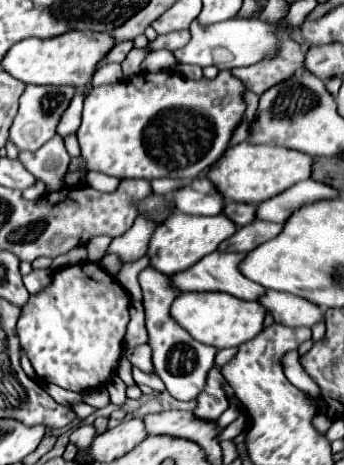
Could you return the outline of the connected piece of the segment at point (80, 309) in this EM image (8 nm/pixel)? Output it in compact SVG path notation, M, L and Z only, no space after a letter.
M94 262L74 264L58 270L46 290L30 296L26 306L20 310L20 318L16 324L20 346L30 358L38 378L72 392L84 392L88 388L104 386L108 382L108 376L118 370L122 340L130 320L128 304L130 298L124 288Z

